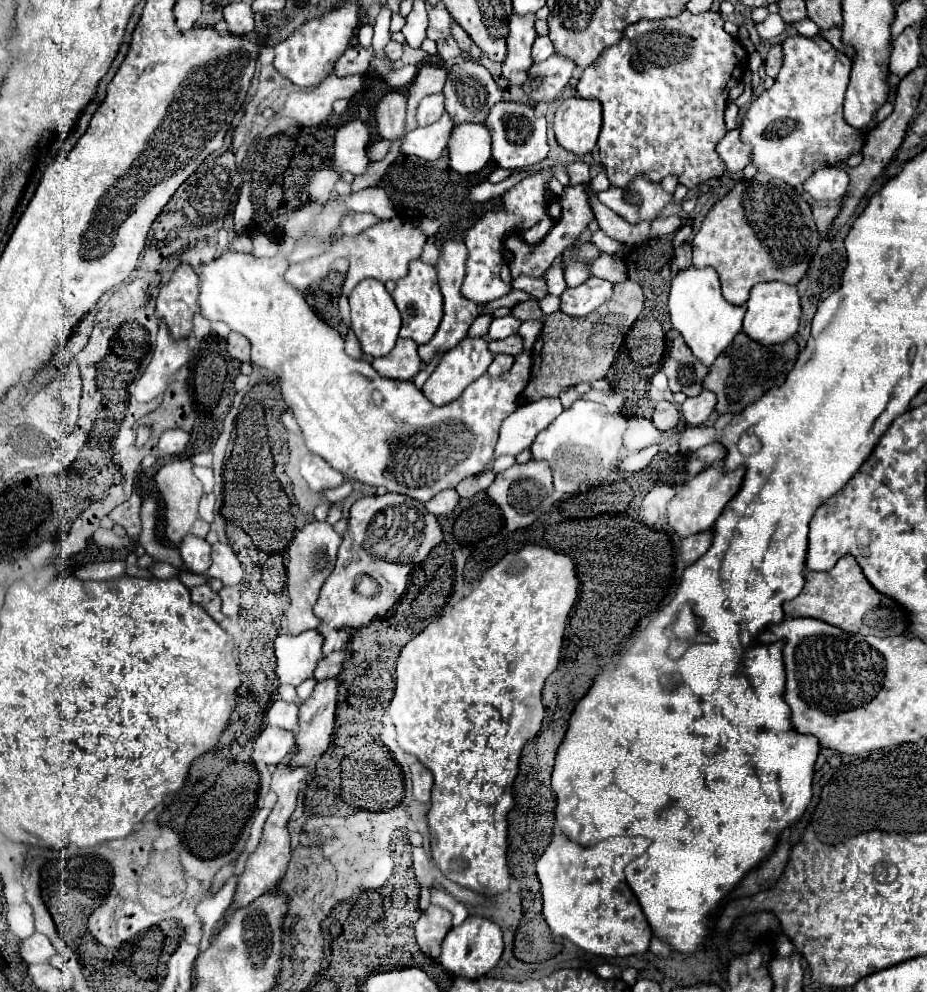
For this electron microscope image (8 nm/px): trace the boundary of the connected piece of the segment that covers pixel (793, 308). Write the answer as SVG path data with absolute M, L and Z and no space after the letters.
M767 281L751 289L747 301L747 313L743 319L743 331L761 345L783 343L797 333L799 319L801 319L801 301L797 295L797 287L779 281Z

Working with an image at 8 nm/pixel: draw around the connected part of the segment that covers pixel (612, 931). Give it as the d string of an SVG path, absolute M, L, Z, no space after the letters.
M555 831L537 863L537 877L543 893L543 917L553 935L565 937L583 951L599 957L645 953L653 933L641 905L627 887L623 869L629 861L639 857L649 843L651 841L643 837L613 837L585 849Z

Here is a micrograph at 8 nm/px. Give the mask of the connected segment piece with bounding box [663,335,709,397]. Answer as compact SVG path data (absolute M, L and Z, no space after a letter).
M681 335L671 341L669 355L663 363L663 371L669 377L669 389L683 391L687 397L699 395L703 391L703 379L707 377L707 367L695 359Z

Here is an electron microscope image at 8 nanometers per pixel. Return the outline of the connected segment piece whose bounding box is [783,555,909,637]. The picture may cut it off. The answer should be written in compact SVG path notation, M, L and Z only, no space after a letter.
M851 555L841 557L837 565L827 573L807 573L803 591L795 599L785 601L783 611L787 617L815 617L849 633L863 633L875 637L909 635L907 611L891 597L877 593L863 575L857 559Z

